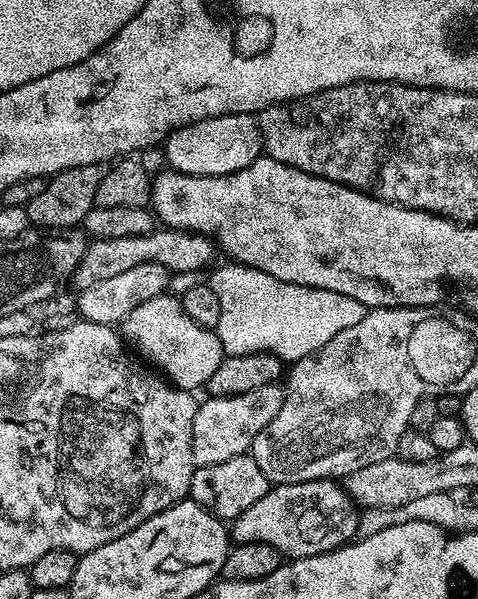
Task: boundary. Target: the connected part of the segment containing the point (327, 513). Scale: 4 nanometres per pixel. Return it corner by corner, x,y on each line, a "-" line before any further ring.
318,478
312,482
294,482
284,486
272,485
241,516
229,526
232,543
260,542
273,544
288,559
308,558
327,554
339,546
346,546
359,534
360,507
347,495
338,481

